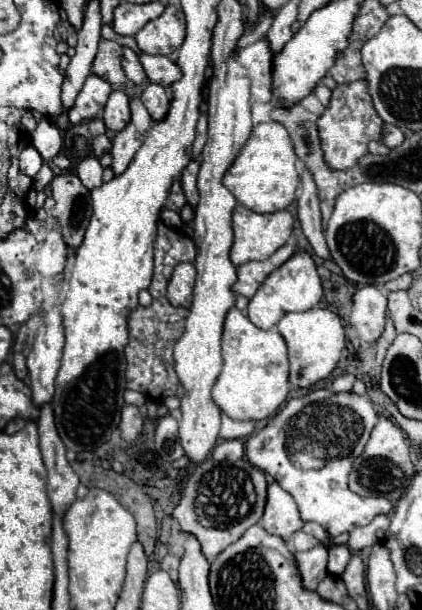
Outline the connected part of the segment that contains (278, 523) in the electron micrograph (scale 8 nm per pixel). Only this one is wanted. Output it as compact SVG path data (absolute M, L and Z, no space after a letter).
M269 483L267 487L267 505L261 521L265 531L279 535L281 539L289 539L303 527L295 499L277 483Z

